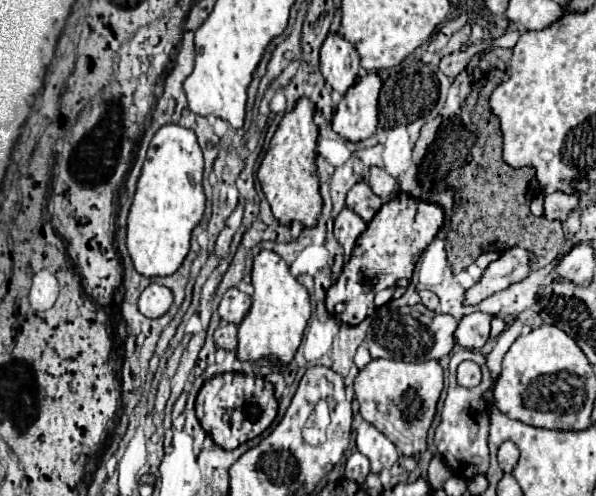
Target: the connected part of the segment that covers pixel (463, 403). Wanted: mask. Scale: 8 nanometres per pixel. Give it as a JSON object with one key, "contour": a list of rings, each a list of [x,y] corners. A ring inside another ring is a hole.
{"contour":[[[458,350],[450,358],[450,370],[448,370],[448,394],[444,400],[444,410],[440,424],[434,432],[434,444],[444,458],[446,466],[452,470],[452,476],[472,480],[478,474],[486,474],[488,470],[488,430],[490,430],[490,404],[484,400],[482,392],[488,388],[494,388],[494,378],[486,366],[486,356],[472,350]],[[462,360],[474,360],[482,368],[482,382],[476,388],[462,388],[456,382],[456,368]]]}

